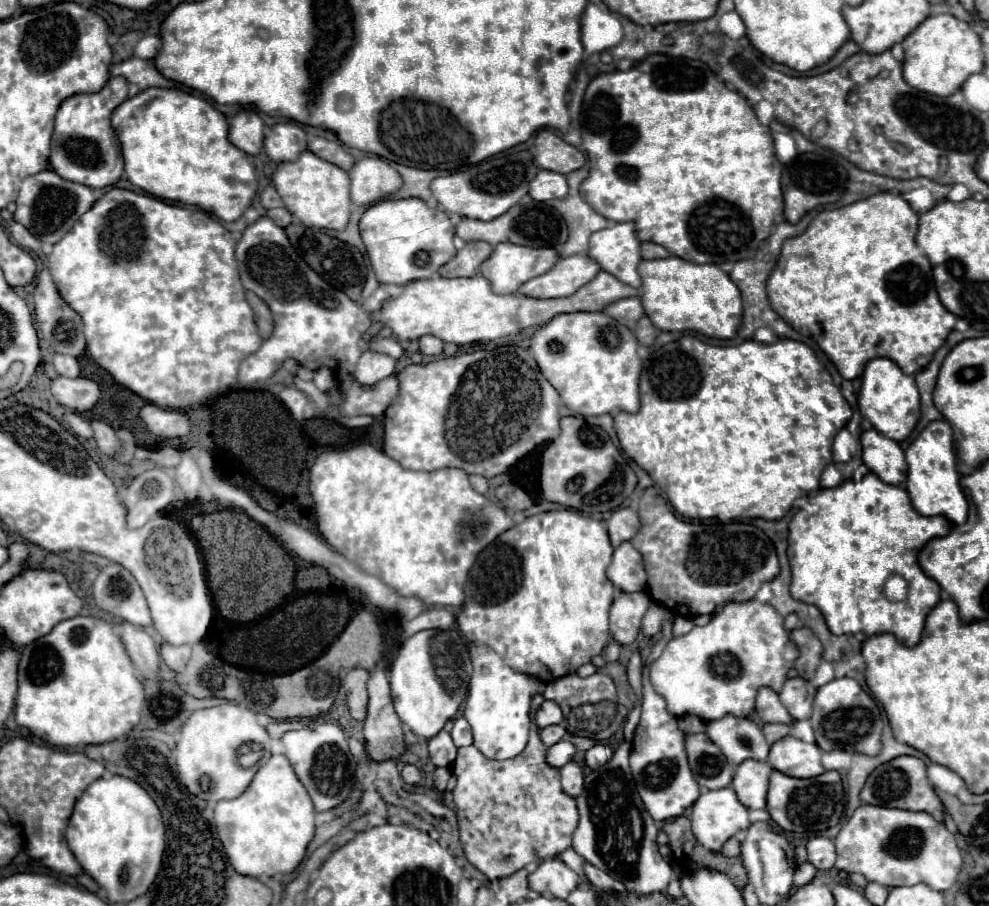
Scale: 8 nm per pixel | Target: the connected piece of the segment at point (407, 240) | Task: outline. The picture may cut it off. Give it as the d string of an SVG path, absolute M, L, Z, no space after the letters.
M414 197L380 201L368 207L360 219L360 235L380 283L406 285L416 279L430 279L456 255L454 227L448 215Z

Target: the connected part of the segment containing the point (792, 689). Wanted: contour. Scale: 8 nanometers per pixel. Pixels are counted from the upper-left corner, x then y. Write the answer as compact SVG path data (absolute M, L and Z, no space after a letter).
M788 679L784 683L784 689L780 691L780 701L788 709L788 713L794 719L808 719L812 713L812 701L814 701L816 689L806 679Z

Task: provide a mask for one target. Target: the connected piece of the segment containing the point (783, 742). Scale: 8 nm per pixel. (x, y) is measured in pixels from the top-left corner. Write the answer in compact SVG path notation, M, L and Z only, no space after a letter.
M788 735L770 747L768 763L772 769L790 777L816 777L824 773L820 757L822 749L816 743L804 743Z

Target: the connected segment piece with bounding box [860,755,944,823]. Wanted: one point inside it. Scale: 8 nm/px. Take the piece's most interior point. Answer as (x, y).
(901, 783)

